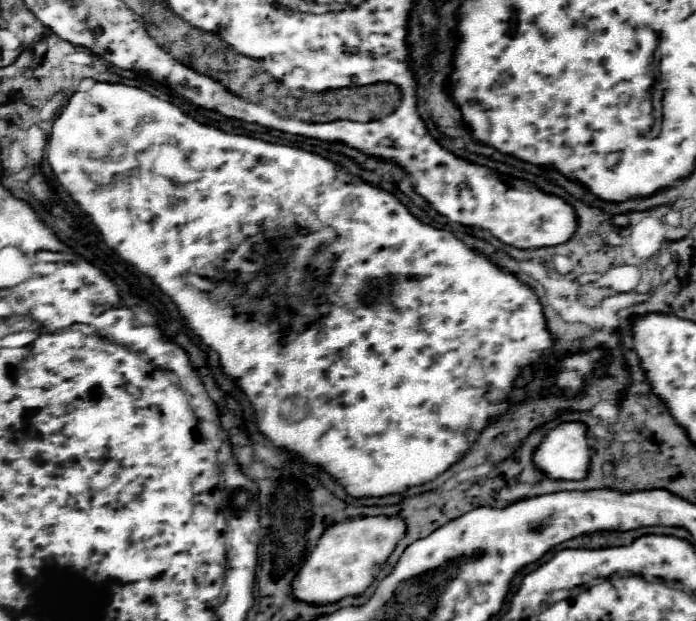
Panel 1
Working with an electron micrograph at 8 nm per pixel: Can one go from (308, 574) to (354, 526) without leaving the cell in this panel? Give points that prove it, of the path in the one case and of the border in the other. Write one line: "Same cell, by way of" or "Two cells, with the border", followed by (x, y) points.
Same cell, by way of (308, 572)

